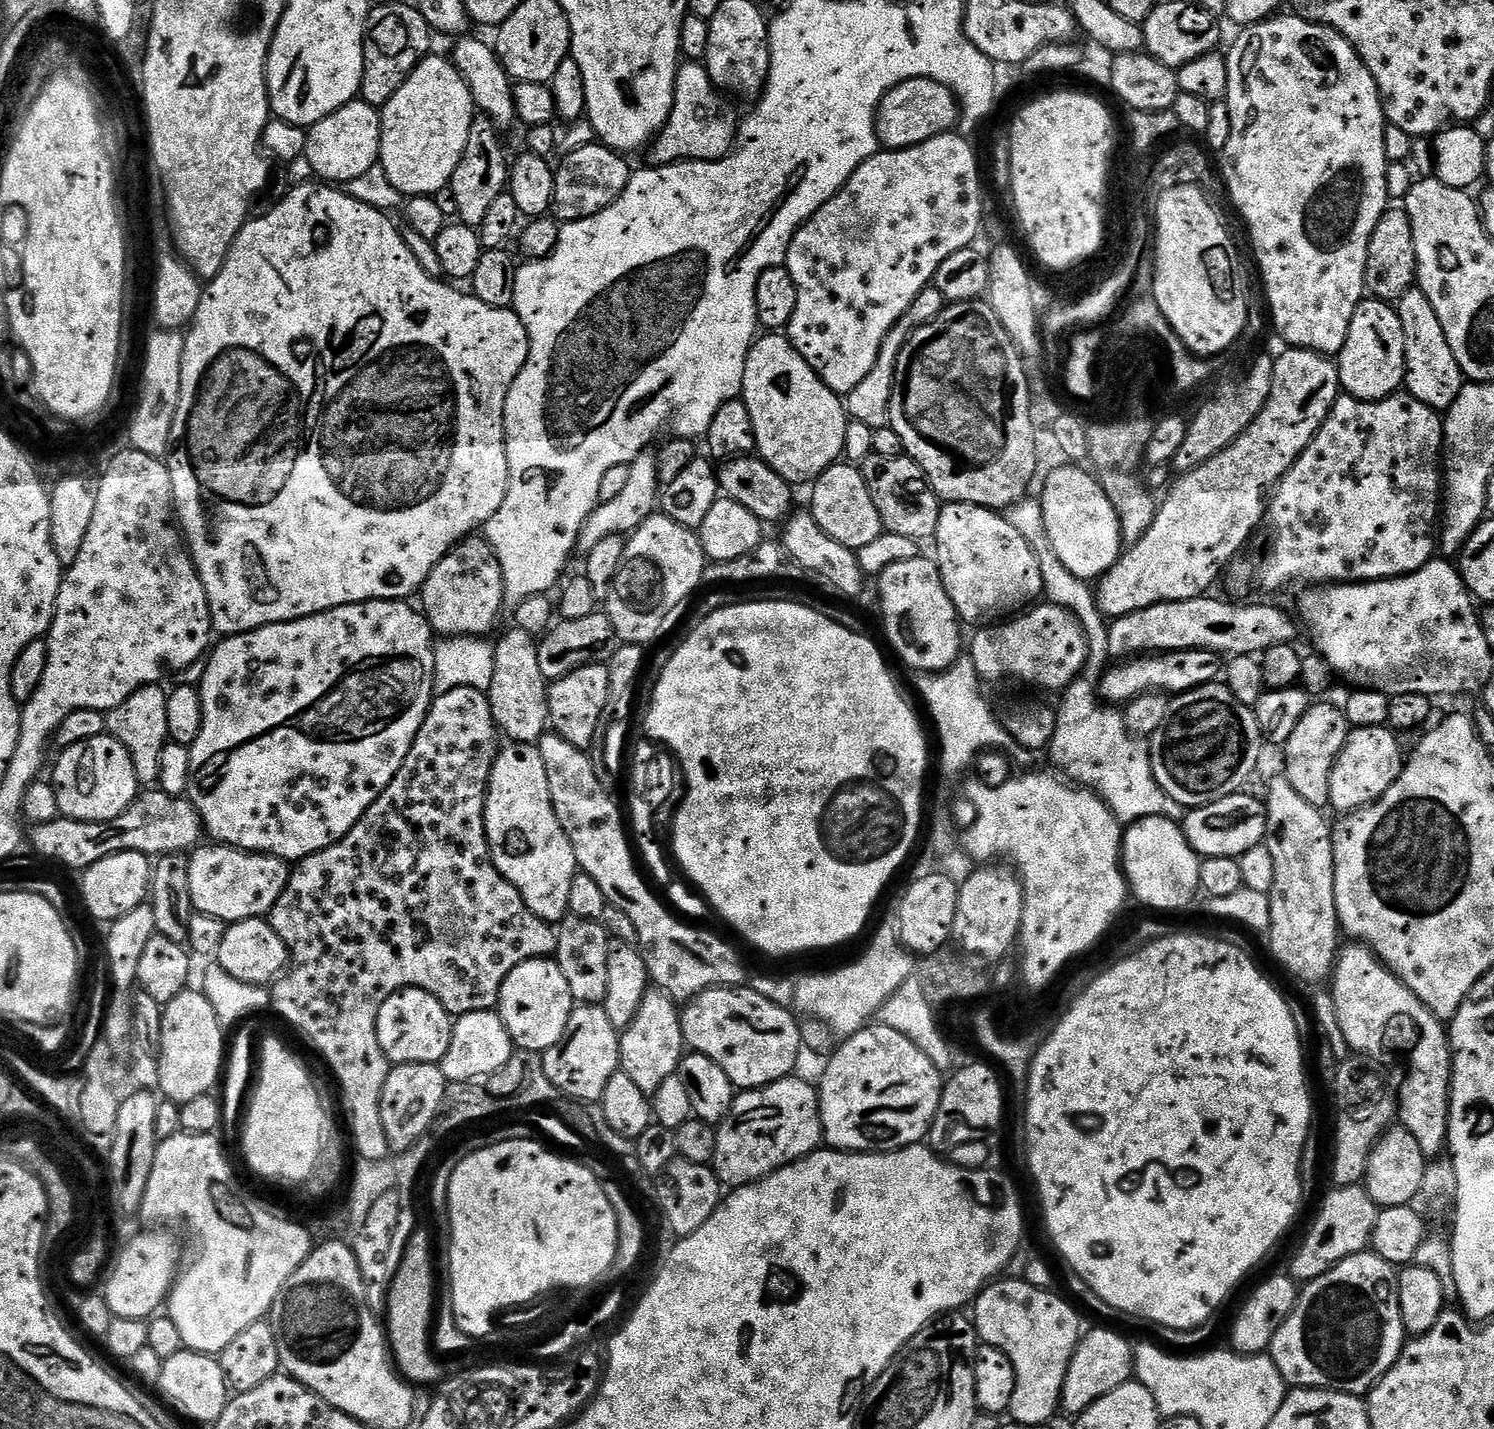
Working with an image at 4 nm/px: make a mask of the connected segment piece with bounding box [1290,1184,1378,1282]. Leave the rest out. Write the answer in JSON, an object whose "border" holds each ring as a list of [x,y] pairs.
{"border":[[[1351,1184],[1345,1188],[1333,1187],[1331,1191],[1325,1194],[1320,1213],[1313,1218],[1300,1249],[1292,1256],[1290,1275],[1297,1282],[1322,1278],[1322,1274],[1326,1274],[1347,1256],[1369,1251],[1378,1215],[1370,1194],[1360,1184]]]}

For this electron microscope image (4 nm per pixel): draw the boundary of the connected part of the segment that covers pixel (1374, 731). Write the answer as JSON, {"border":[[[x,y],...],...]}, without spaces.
{"border":[[[1352,728],[1338,754],[1330,774],[1330,798],[1328,804],[1336,807],[1340,814],[1356,812],[1372,804],[1400,777],[1404,768],[1405,753],[1400,753],[1397,733],[1383,728]]]}

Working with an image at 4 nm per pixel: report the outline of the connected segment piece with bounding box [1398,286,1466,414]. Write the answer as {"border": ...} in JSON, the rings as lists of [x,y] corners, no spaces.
{"border":[[[1413,286],[1399,300],[1398,311],[1406,346],[1403,387],[1407,395],[1418,398],[1418,402],[1435,408],[1441,414],[1447,413],[1463,390],[1466,377],[1458,366],[1458,358],[1454,358],[1454,350],[1450,350],[1450,342],[1446,342],[1446,330],[1442,330],[1442,322],[1438,322],[1438,314],[1434,314],[1430,298],[1426,298],[1419,286]]]}

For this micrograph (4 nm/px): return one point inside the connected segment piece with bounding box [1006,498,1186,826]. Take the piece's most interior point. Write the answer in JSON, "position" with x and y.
{"position":[1091,744]}

